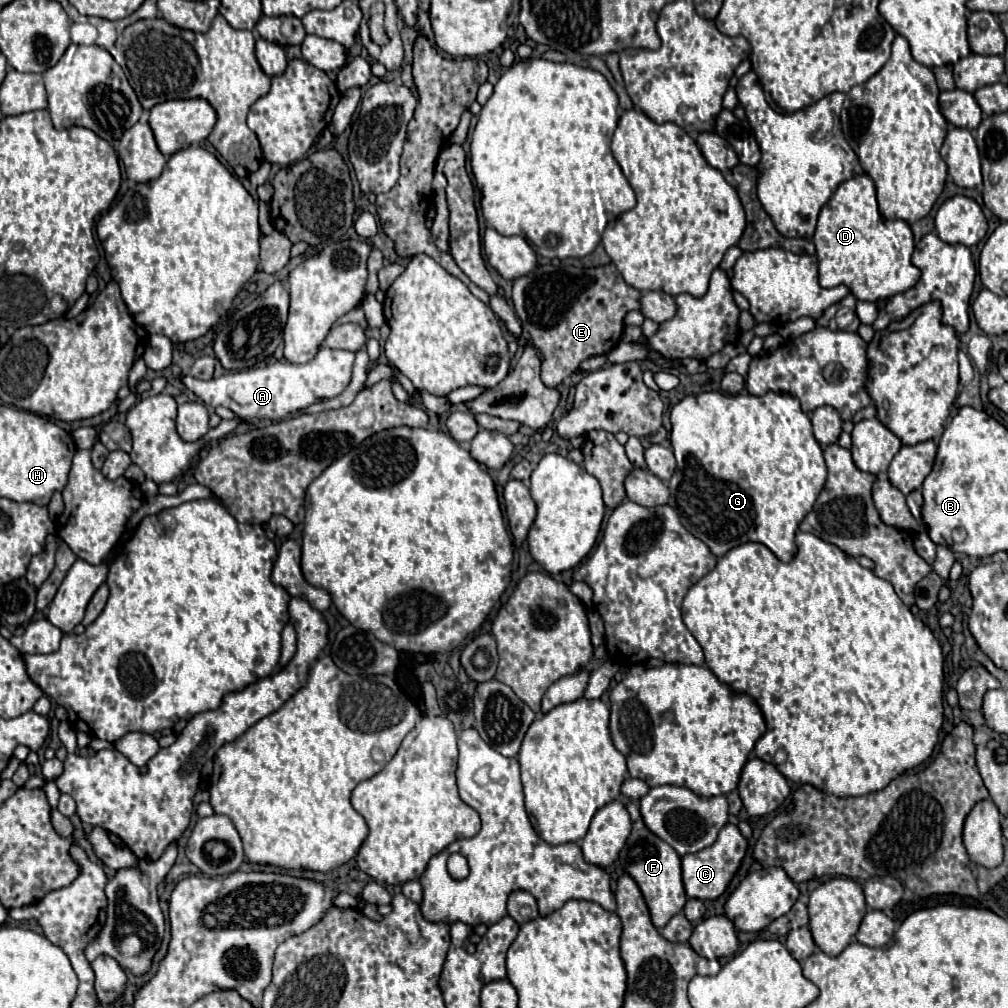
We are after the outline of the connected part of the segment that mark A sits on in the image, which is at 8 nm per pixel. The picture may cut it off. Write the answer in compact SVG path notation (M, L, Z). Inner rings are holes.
M321 346L317 356L307 364L289 364L285 360L261 364L241 372L227 372L215 380L197 380L193 376L183 376L183 384L193 390L205 404L225 406L235 412L235 416L245 422L259 420L281 420L287 414L299 412L309 404L325 398L339 396L351 382L355 354L345 350L331 350Z

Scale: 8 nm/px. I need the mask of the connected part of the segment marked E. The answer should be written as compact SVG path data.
M613 264L597 266L597 268L553 268L539 266L533 274L521 276L513 282L513 306L517 316L521 318L523 330L529 332L533 344L543 352L545 360L541 364L541 376L547 386L557 386L565 378L573 376L579 364L591 356L609 354L621 340L625 332L625 316L631 310L639 310L641 292L633 286L627 286L623 276Z

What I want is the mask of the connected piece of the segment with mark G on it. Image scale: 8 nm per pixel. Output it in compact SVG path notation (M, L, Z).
M701 392L701 394L693 394L693 396L685 396L679 404L673 406L671 410L671 446L677 458L677 470L669 482L669 490L671 490L671 500L669 504L679 512L681 516L681 524L693 534L697 536L701 542L705 542L709 546L709 550L715 556L723 556L725 552L729 552L731 548L745 544L745 542L761 542L765 544L781 562L791 562L797 546L795 546L795 532L801 524L801 520L809 514L809 508L813 508L821 488L825 486L827 480L827 466L823 460L823 450L817 444L815 436L813 436L813 428L811 428L811 420L809 416L801 410L801 404L795 396L789 394L777 394L777 392L767 392L765 396L751 396L751 394L735 394L735 396L725 396L721 392Z

